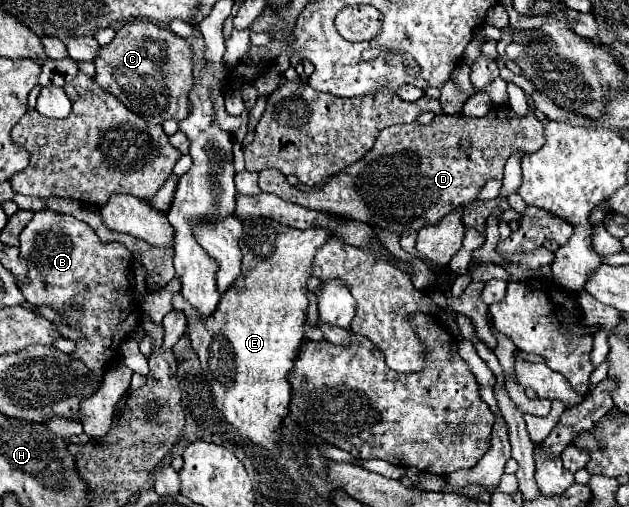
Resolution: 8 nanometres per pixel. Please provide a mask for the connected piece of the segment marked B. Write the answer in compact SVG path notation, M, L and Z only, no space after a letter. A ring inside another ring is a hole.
M40 210L34 212L34 218L26 224L26 228L20 232L20 258L24 258L30 266L28 270L28 282L20 282L18 288L24 294L24 298L34 306L50 306L58 316L66 318L68 326L72 330L80 330L80 340L76 352L72 352L74 358L82 360L90 370L90 384L92 388L100 388L104 372L108 364L112 362L112 356L118 350L118 344L122 338L126 338L138 324L140 324L140 308L130 300L128 290L128 276L130 276L130 264L132 264L132 252L120 244L110 242L104 244L96 232L86 224L76 220L70 214L60 214L54 210ZM82 300L82 308L74 308L76 302Z

